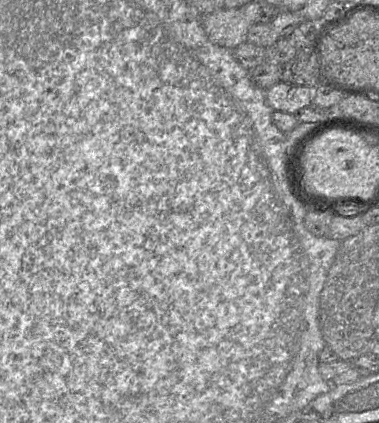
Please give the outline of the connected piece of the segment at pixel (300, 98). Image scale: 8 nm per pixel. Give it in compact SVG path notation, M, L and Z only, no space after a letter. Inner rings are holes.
M280 81L266 90L266 99L274 111L298 114L314 103L315 89Z

